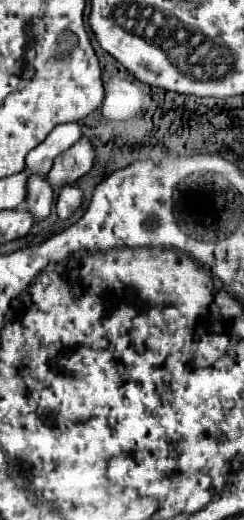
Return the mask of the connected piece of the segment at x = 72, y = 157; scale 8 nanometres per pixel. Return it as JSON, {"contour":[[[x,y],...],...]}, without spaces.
{"contour":[[[86,137],[78,139],[66,153],[60,153],[54,159],[54,165],[48,173],[48,181],[52,187],[64,187],[78,181],[92,169],[94,149]]]}

